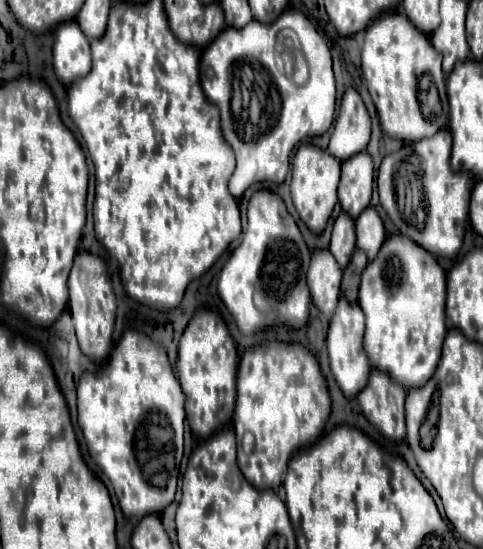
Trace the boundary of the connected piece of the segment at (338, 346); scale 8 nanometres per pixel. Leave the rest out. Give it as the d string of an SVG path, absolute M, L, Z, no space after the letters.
M342 296L340 304L336 306L336 312L334 312L332 320L330 320L326 346L328 346L332 374L334 374L338 386L342 388L346 398L354 398L360 392L360 388L364 388L364 384L368 380L370 364L368 364L368 356L364 356L362 338L364 338L364 314L362 314L362 308L358 306L358 302L348 304L348 300L344 300L344 296Z

